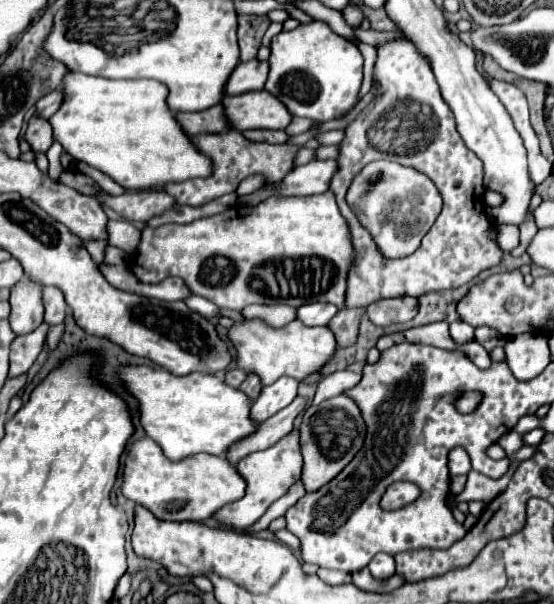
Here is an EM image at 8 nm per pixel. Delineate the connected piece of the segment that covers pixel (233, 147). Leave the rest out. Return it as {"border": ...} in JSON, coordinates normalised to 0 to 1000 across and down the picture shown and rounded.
{"border":[[[403,217],[403,220],[381,220],[381,224],[352,224],[345,227],[345,237],[356,250],[374,257],[384,273],[384,286],[370,296],[341,296],[330,303],[301,303],[298,313],[316,326],[323,339],[366,339],[377,336],[399,323],[428,316],[428,306],[460,286],[471,286],[482,293],[482,303],[504,303],[525,280],[529,280],[529,260],[540,250],[540,243],[529,240],[486,240],[486,237],[453,237],[446,233],[431,217]]]}

